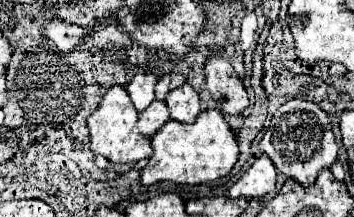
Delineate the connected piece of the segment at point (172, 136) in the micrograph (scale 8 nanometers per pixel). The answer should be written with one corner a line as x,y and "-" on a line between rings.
207,109
199,113
193,125
181,125
177,121
165,123
153,137
153,155
145,165
145,185
157,181
175,181
185,185
201,185
225,177
237,161
239,149
235,133
229,129
221,111

